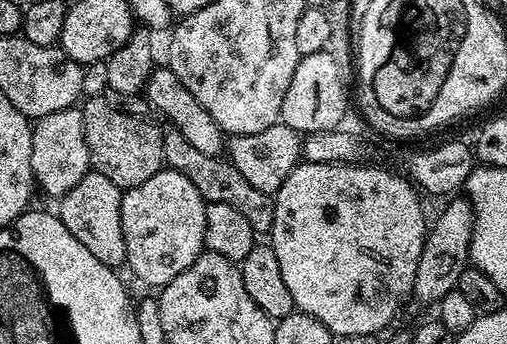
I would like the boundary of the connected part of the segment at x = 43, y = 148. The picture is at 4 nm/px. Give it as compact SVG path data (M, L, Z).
M73 107L54 111L54 115L35 118L32 126L30 167L37 186L40 185L53 199L59 199L90 172L92 160L86 147L86 127L83 108Z

